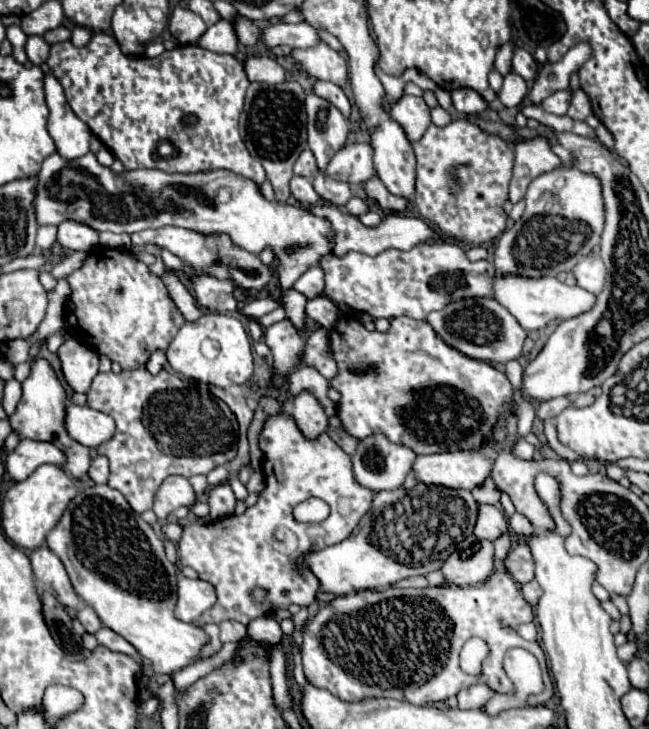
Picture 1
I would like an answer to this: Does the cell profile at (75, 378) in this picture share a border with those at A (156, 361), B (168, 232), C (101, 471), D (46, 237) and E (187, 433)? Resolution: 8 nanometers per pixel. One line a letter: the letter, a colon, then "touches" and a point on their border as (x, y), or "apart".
A: apart
B: apart
C: apart
D: apart
E: touches (92, 382)

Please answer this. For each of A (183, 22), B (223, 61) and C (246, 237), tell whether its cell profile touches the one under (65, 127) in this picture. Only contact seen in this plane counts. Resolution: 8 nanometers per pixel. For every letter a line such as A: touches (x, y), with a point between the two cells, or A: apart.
A: apart
B: touches (68, 104)
C: touches (72, 159)

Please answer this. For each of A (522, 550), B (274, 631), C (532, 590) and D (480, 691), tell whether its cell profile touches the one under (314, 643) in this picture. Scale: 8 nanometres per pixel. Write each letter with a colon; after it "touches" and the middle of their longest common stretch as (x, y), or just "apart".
A: touches (511, 576)
B: apart
C: touches (525, 599)
D: touches (475, 683)

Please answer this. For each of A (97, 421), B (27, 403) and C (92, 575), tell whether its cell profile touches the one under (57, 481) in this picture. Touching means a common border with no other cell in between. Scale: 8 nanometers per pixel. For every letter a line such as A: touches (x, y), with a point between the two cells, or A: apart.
A: apart
B: touches (68, 474)
C: touches (61, 515)

